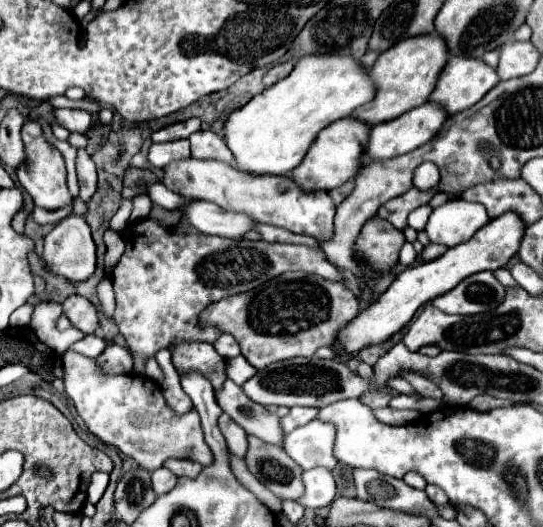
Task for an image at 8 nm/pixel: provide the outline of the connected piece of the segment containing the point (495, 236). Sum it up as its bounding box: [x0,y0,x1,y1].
[333,213,525,355]

